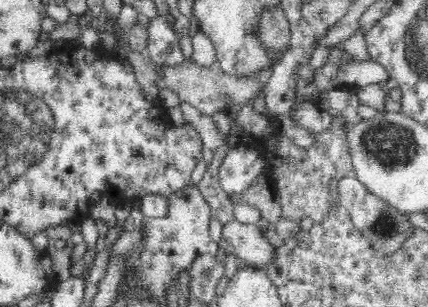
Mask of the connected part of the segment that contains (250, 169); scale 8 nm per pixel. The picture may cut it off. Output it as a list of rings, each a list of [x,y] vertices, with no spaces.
[[[250,147],[231,150],[220,167],[220,184],[228,194],[242,194],[258,186],[264,178],[264,159]]]

